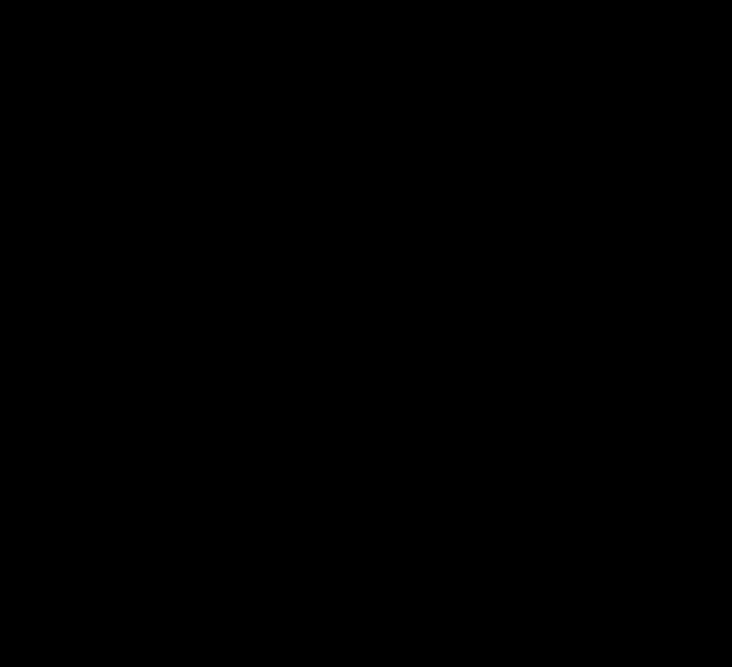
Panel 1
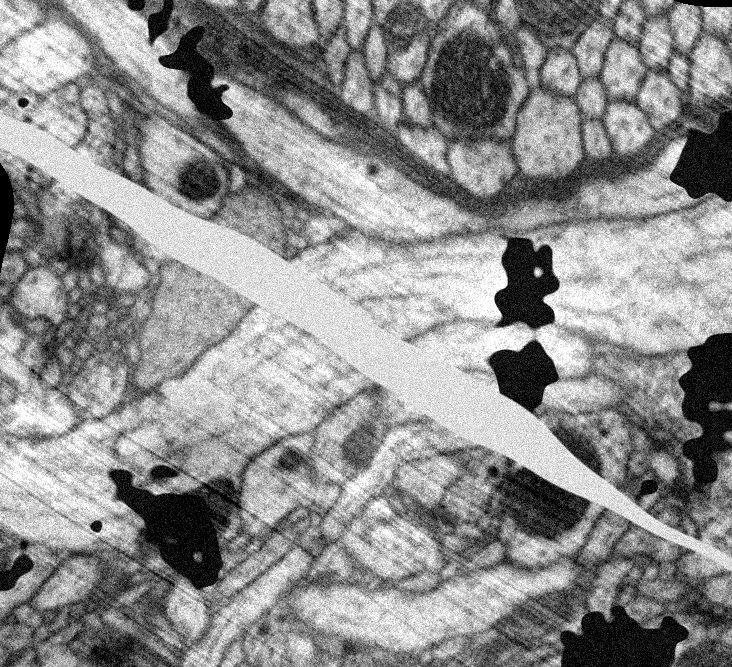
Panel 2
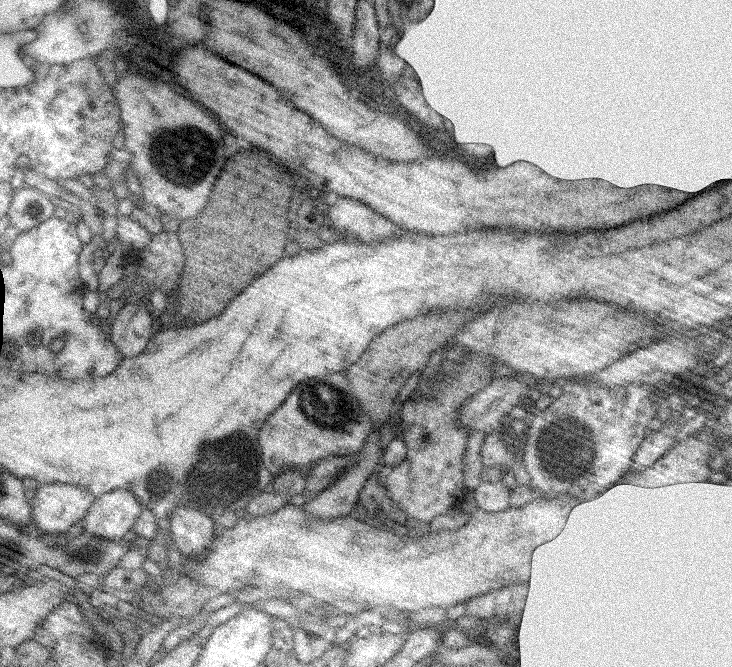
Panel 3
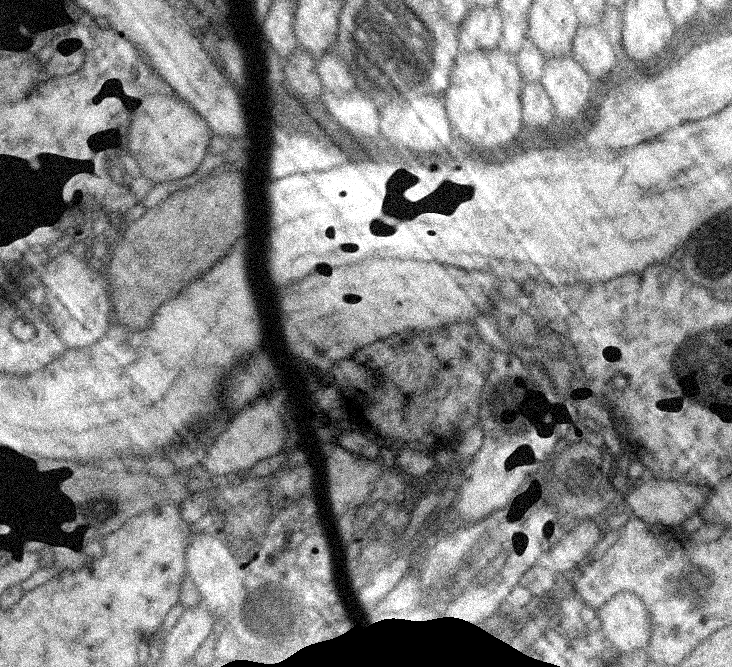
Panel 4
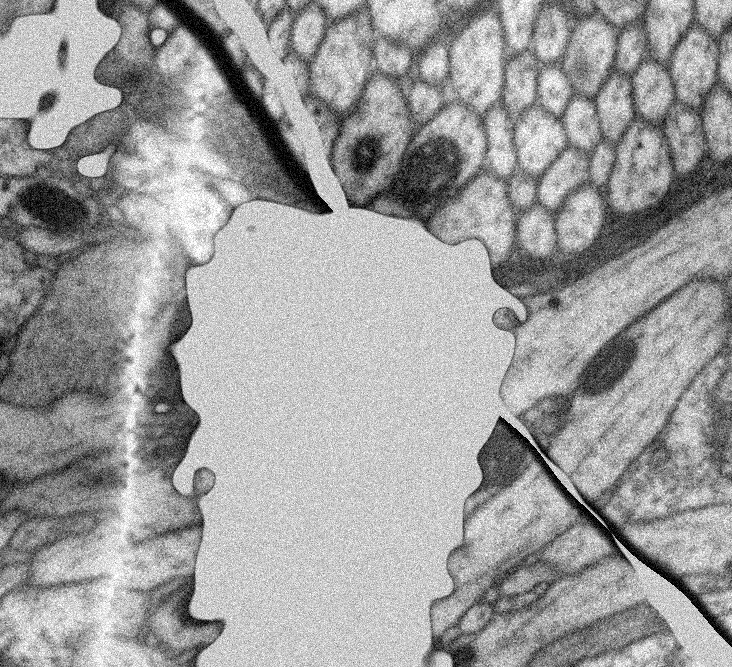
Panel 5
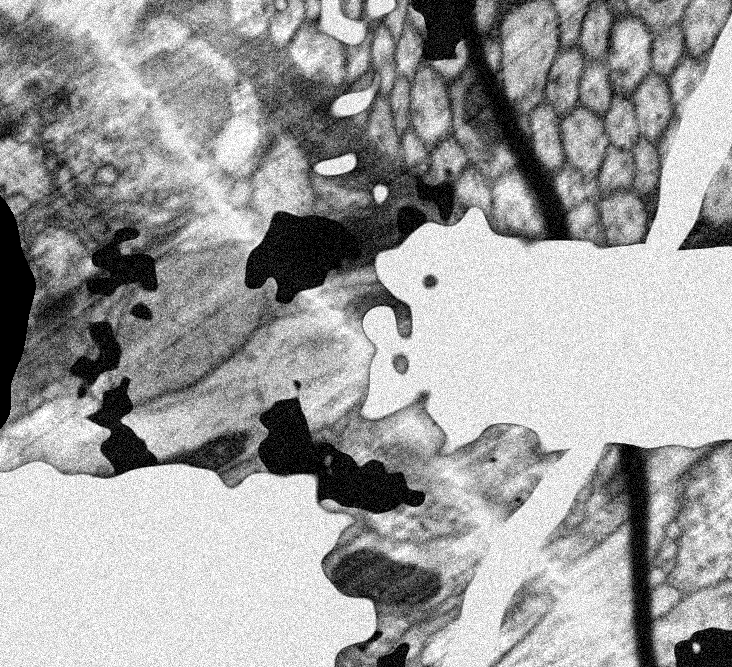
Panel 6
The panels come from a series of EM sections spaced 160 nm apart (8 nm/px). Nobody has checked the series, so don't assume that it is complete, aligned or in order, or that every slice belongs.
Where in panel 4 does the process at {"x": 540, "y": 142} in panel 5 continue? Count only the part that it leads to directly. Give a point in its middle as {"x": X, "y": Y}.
{"x": 552, "y": 22}

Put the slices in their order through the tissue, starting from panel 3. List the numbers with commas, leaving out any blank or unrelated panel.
3, 2, 4, 6, 5

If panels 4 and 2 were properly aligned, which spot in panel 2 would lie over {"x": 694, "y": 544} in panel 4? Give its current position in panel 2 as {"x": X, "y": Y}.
{"x": 727, "y": 637}

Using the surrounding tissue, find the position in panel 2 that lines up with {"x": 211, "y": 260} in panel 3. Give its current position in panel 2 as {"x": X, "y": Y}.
{"x": 185, "y": 314}

